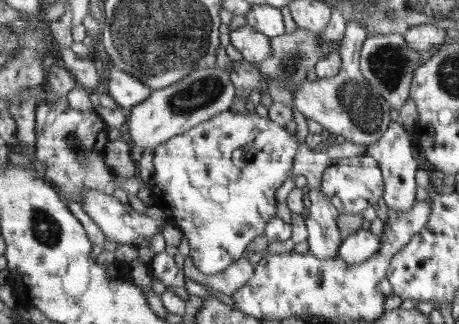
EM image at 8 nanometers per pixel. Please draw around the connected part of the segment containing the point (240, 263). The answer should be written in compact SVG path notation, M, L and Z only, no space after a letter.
M189 254L184 258L183 270L187 277L204 286L212 287L215 291L222 291L227 296L233 296L256 274L256 265L252 265L248 258L240 258L230 268L216 275L204 274L192 262Z

